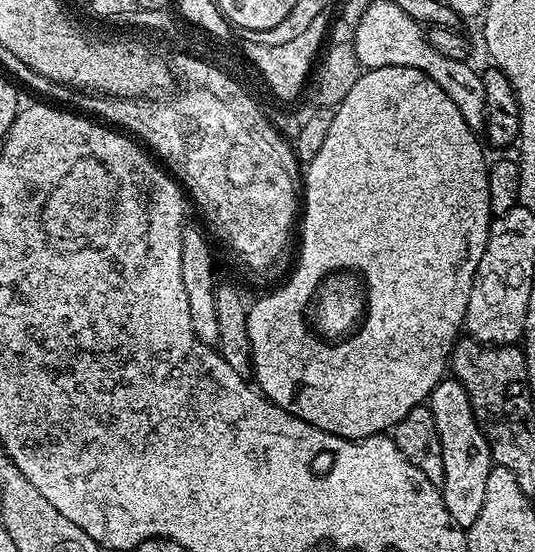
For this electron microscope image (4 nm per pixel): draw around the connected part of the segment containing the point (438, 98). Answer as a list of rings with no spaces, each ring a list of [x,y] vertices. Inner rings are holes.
[[[383,66],[362,71],[355,86],[351,87],[341,104],[333,108],[327,139],[323,141],[319,154],[311,158],[311,162],[303,172],[303,215],[299,220],[301,257],[299,255],[296,257],[295,267],[287,276],[289,281],[282,288],[259,297],[257,301],[254,299],[249,306],[247,334],[251,338],[252,379],[261,395],[267,397],[275,406],[287,410],[295,418],[303,418],[303,422],[327,434],[335,434],[348,440],[362,440],[368,436],[388,433],[400,420],[407,418],[411,410],[422,407],[428,401],[433,387],[446,375],[453,346],[457,343],[465,322],[465,311],[475,270],[479,266],[479,258],[483,258],[483,250],[489,237],[491,223],[487,194],[489,164],[487,159],[485,160],[484,150],[481,149],[482,141],[479,136],[477,141],[477,136],[478,133],[474,128],[463,122],[463,114],[459,114],[455,102],[451,102],[451,98],[447,98],[447,94],[443,94],[443,90],[439,90],[439,86],[435,86],[435,82],[431,82],[427,74],[403,66]],[[342,270],[356,270],[359,273],[367,293],[367,307],[364,310],[363,323],[352,335],[340,342],[326,342],[311,331],[309,324],[305,325],[305,307],[307,309],[310,307],[322,280]]]

